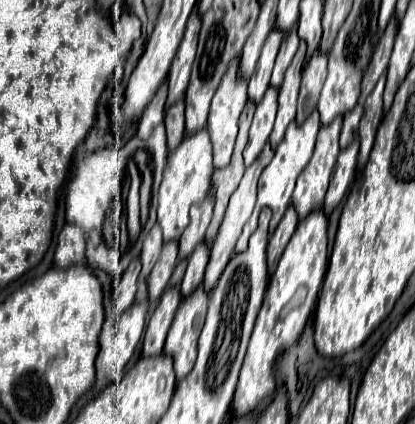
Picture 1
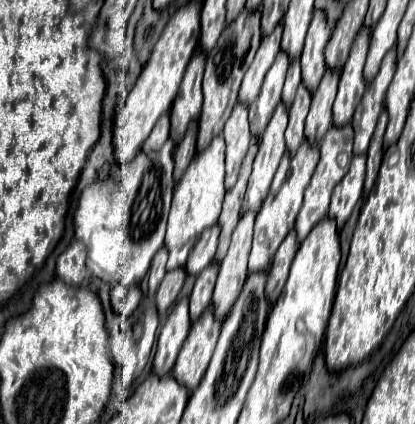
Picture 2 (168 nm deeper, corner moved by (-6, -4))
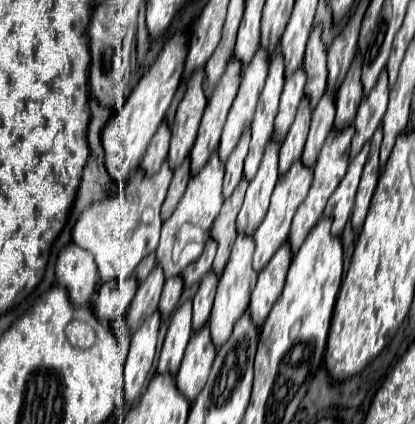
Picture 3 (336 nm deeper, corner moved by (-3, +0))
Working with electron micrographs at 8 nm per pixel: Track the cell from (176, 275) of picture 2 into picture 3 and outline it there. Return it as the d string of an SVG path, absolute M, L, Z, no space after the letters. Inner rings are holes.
M181 275L171 277L171 279L165 281L163 293L161 293L161 301L159 301L159 313L161 313L163 319L169 319L169 315L173 313L177 301L179 301L181 289L183 289L183 279L181 279Z

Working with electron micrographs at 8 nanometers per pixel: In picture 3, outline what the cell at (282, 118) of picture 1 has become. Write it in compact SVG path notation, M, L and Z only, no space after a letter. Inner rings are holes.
M303 97L299 103L295 121L281 145L281 155L279 155L279 171L281 173L285 173L293 161L301 159L307 131L309 131L309 121L311 121L311 107L309 107L309 99Z

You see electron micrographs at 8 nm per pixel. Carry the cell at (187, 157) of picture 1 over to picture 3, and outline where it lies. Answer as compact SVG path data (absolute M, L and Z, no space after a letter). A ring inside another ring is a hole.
M213 151L207 165L197 175L193 175L189 179L187 189L185 189L179 205L175 207L173 215L163 221L161 239L159 239L159 247L157 247L157 263L163 267L165 277L179 275L189 263L196 261L203 252L205 243L210 237L213 221L224 202L223 195L221 195L224 174L224 163L219 159L217 151Z

